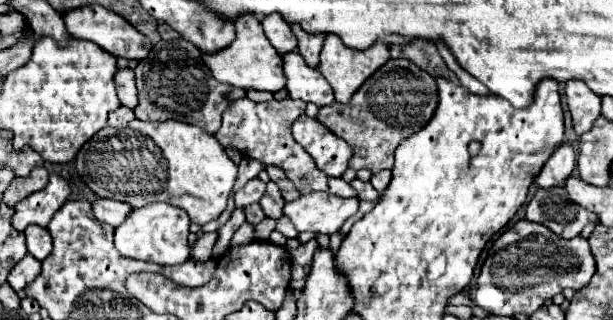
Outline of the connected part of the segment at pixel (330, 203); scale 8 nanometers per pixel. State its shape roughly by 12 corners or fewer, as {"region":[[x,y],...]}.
{"region":[[304,194],[284,206],[298,232],[334,234],[358,198]]}

